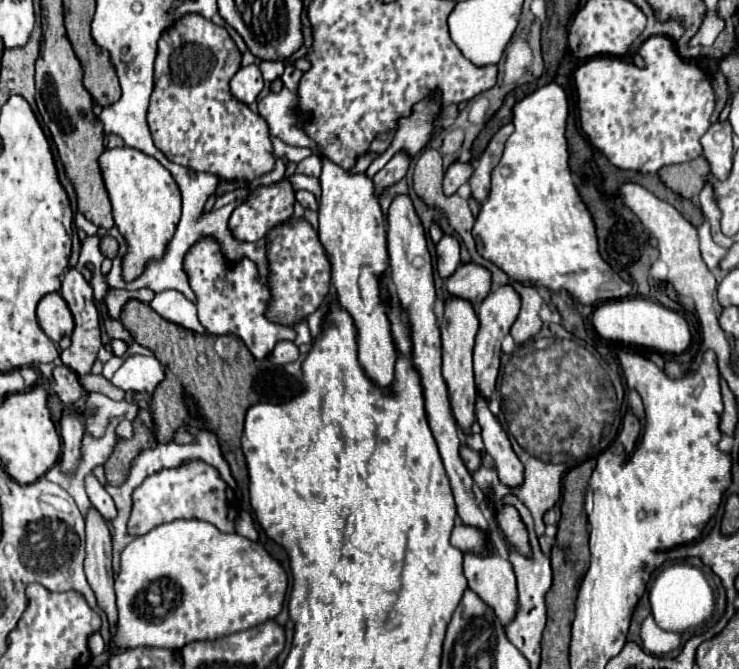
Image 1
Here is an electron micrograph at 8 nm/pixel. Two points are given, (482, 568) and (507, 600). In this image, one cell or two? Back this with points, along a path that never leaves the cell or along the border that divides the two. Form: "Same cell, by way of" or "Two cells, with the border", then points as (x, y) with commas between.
Same cell, by way of (502, 580)

